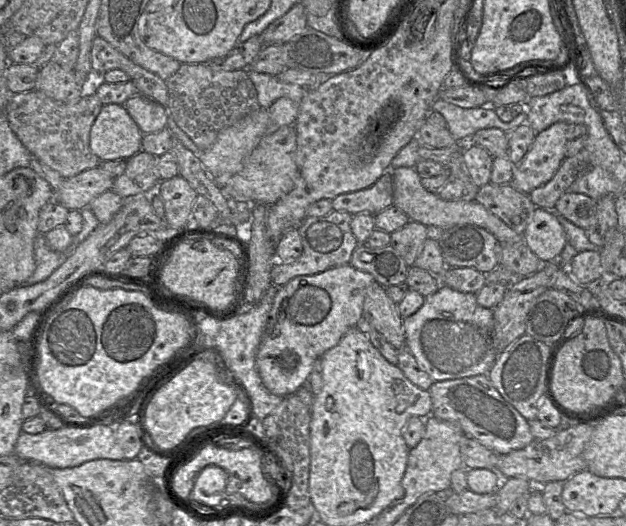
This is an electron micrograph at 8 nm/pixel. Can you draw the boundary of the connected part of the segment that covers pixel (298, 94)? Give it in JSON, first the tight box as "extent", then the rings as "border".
{"extent":[248,70,307,109],"border":[[[248,70],[248,74],[255,86],[258,103],[265,109],[281,97],[300,103],[307,91],[306,88],[298,84],[282,82],[270,74],[258,73],[253,70]]]}

